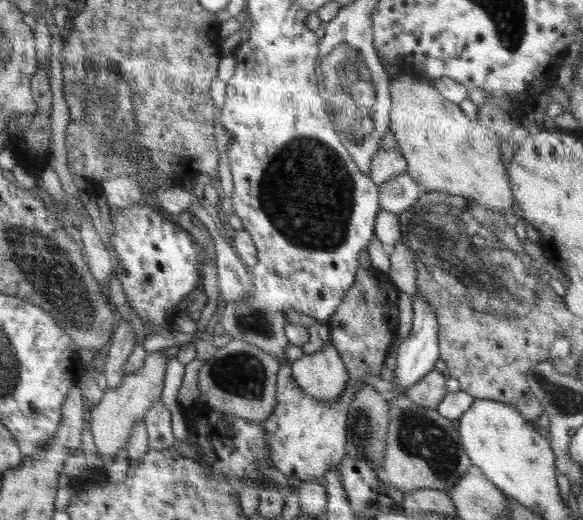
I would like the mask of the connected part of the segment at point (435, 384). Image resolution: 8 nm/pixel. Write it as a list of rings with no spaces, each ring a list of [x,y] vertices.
[[[435,367],[426,374],[416,385],[406,390],[405,396],[418,406],[424,408],[436,408],[440,401],[449,393],[446,389],[446,375],[440,373]]]

